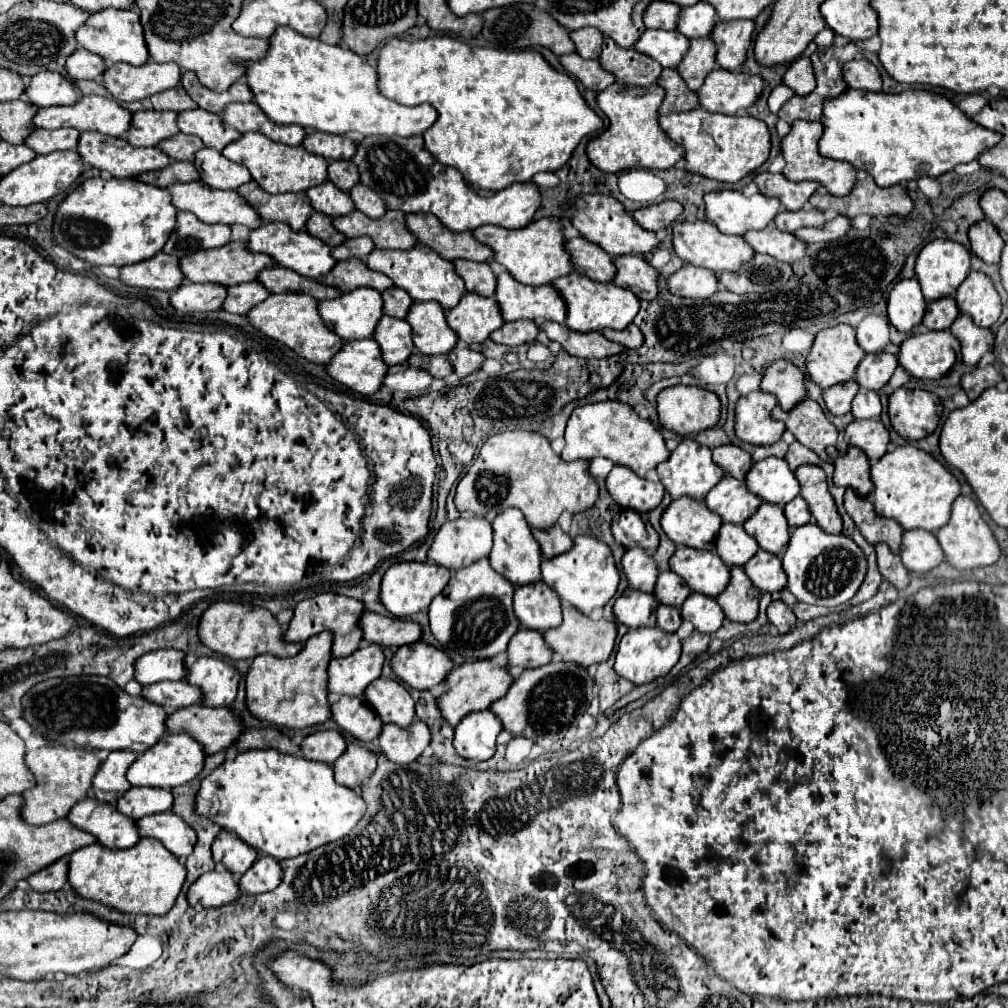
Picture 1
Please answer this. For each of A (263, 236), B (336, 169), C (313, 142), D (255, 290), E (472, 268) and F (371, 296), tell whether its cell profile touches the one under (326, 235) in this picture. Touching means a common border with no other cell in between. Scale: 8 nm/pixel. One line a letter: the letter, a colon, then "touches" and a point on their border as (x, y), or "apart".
A: touches (318, 237)
B: apart
C: apart
D: apart
E: apart
F: apart

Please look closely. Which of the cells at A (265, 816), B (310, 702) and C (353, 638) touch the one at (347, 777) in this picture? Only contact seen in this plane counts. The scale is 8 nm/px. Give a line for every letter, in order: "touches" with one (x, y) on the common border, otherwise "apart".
A: touches (339, 783)
B: apart
C: apart

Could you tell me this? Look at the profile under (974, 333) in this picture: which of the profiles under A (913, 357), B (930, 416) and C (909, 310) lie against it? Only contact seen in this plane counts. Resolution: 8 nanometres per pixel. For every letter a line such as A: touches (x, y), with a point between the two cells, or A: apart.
A: touches (957, 340)
B: apart
C: apart

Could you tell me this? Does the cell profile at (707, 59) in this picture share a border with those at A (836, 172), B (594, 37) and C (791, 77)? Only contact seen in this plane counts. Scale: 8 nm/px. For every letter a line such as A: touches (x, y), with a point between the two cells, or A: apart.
A: apart
B: apart
C: apart

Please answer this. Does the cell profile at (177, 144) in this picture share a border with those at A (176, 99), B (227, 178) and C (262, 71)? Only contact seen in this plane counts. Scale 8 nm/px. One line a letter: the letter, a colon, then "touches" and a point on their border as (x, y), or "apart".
A: apart
B: touches (195, 153)
C: apart

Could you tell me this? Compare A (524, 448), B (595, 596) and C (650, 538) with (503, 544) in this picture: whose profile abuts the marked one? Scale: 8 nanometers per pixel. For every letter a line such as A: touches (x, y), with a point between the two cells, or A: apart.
A: touches (520, 511)
B: touches (540, 569)
C: apart

